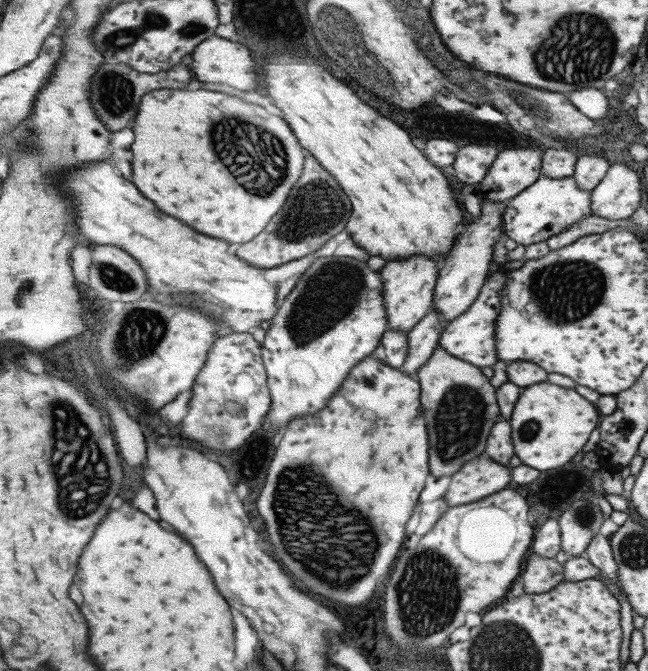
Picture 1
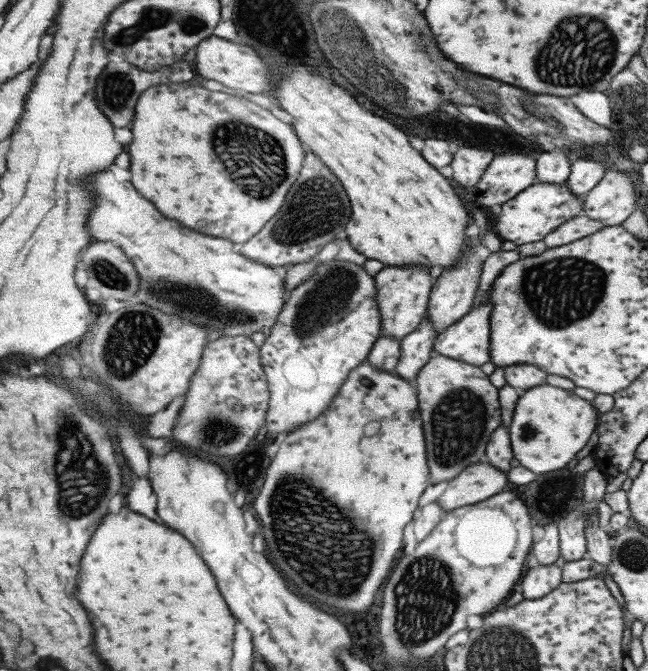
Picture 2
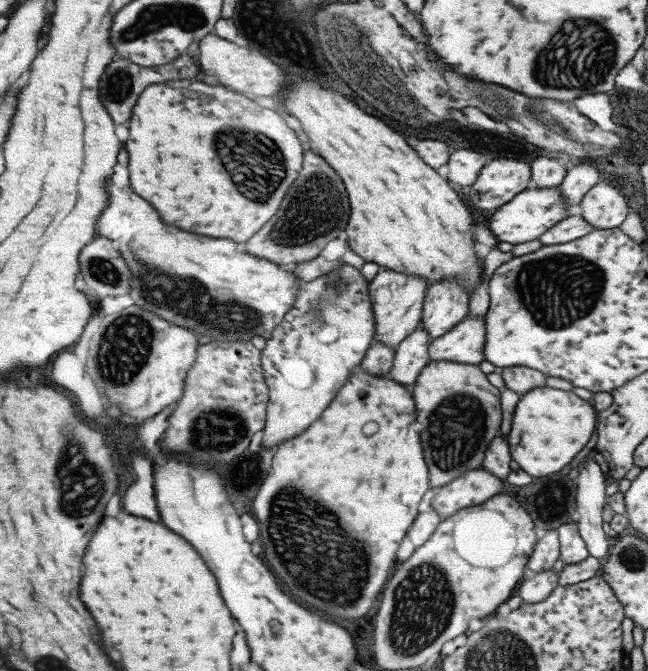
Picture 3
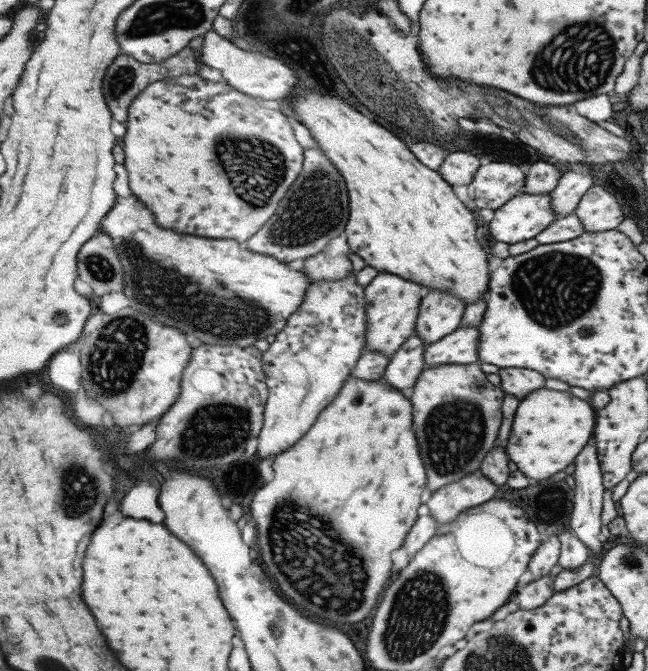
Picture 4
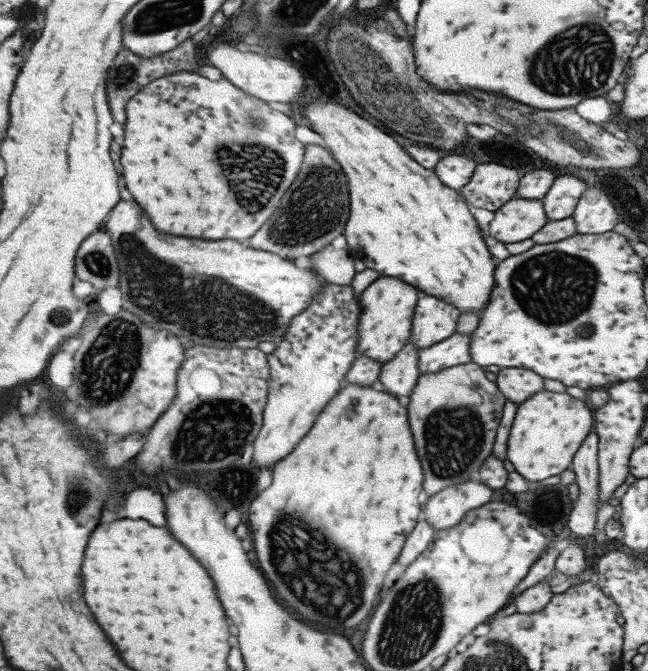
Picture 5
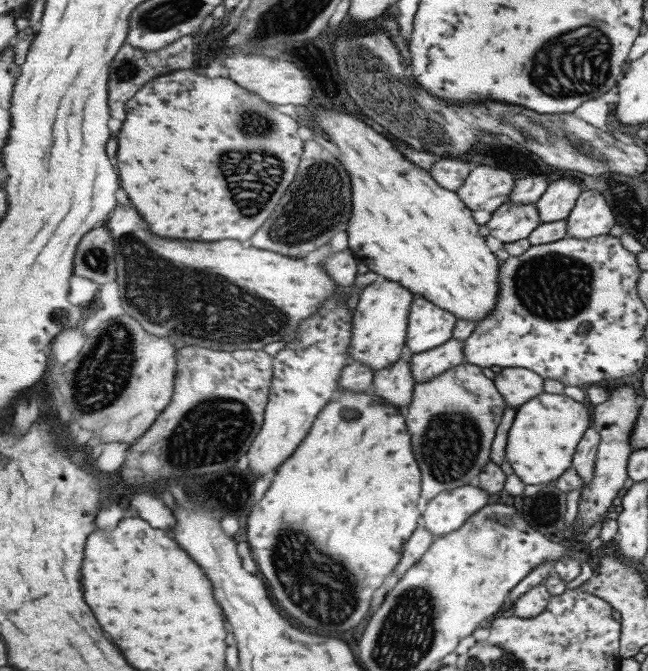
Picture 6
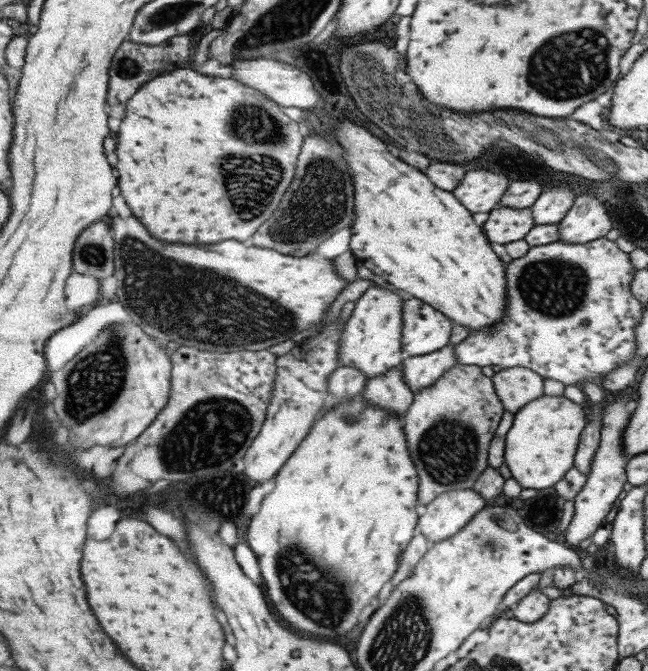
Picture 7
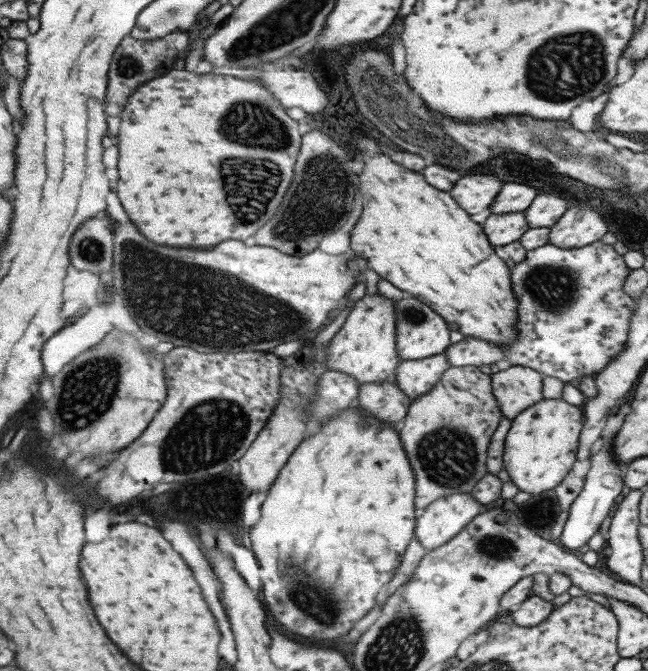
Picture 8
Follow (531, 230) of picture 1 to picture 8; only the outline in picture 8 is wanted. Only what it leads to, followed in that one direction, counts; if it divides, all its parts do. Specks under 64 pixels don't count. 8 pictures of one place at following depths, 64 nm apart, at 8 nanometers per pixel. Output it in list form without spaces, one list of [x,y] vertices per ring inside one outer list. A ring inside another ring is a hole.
[[[527,211],[509,214],[490,213],[483,227],[494,246],[507,246],[522,240],[523,235],[530,229]]]

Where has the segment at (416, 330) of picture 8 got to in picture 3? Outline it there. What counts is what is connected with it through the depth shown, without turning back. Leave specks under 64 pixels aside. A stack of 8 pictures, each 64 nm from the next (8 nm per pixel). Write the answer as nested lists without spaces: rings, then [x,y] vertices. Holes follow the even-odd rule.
[[[455,279],[445,280],[445,282],[437,282],[432,284],[428,290],[428,298],[426,298],[422,325],[427,328],[432,340],[442,337],[449,331],[456,329],[461,322],[468,318],[469,314],[469,292],[455,282]]]

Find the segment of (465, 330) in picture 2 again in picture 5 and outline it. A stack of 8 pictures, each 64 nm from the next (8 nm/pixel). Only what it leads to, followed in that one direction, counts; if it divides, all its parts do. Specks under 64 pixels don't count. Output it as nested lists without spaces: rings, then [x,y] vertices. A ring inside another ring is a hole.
[[[455,333],[439,344],[420,350],[420,371],[425,373],[439,372],[473,362],[471,334]]]

